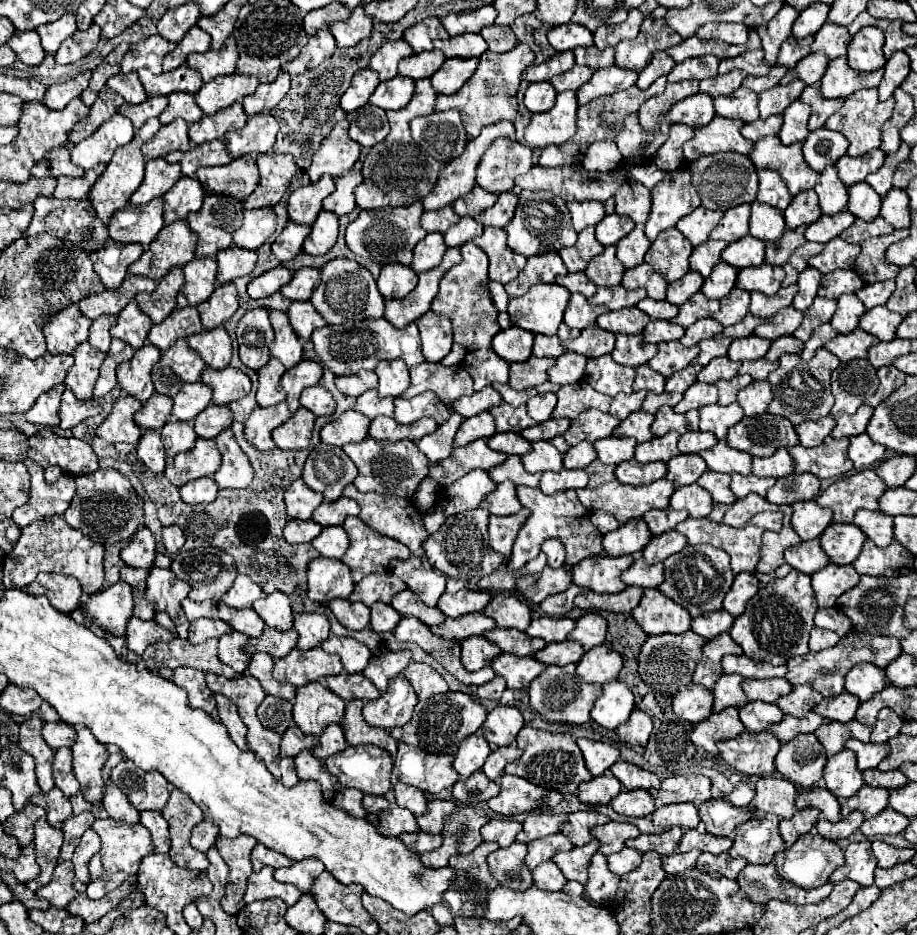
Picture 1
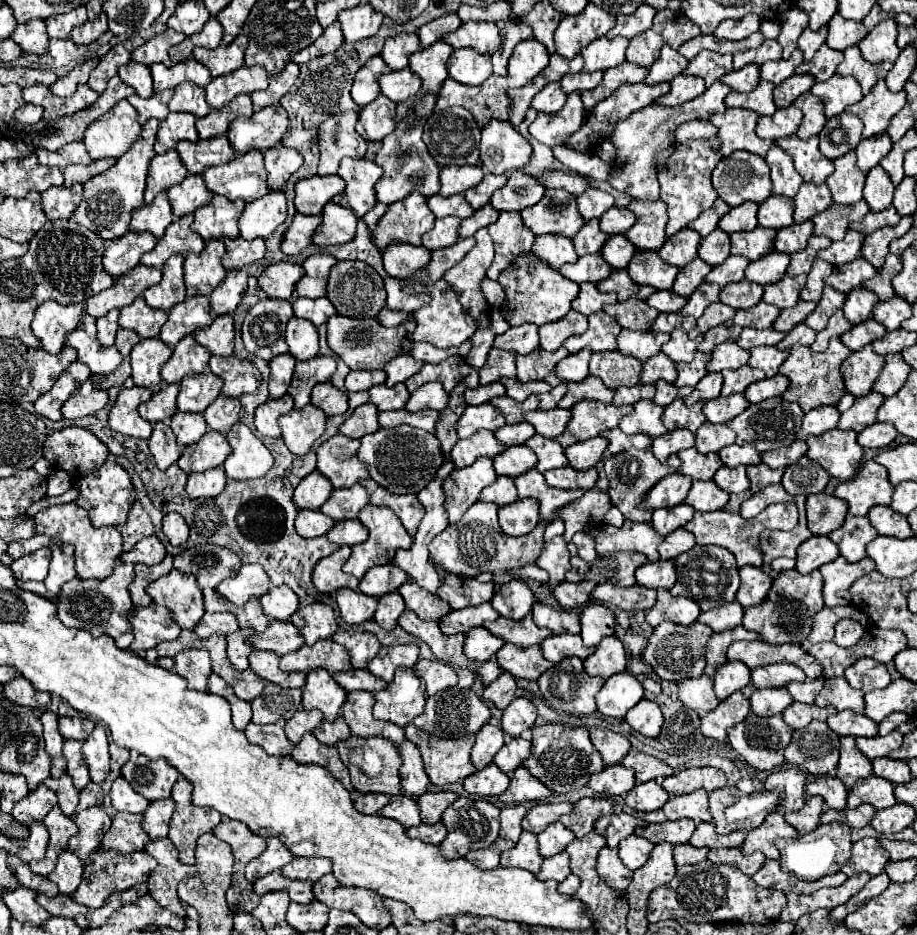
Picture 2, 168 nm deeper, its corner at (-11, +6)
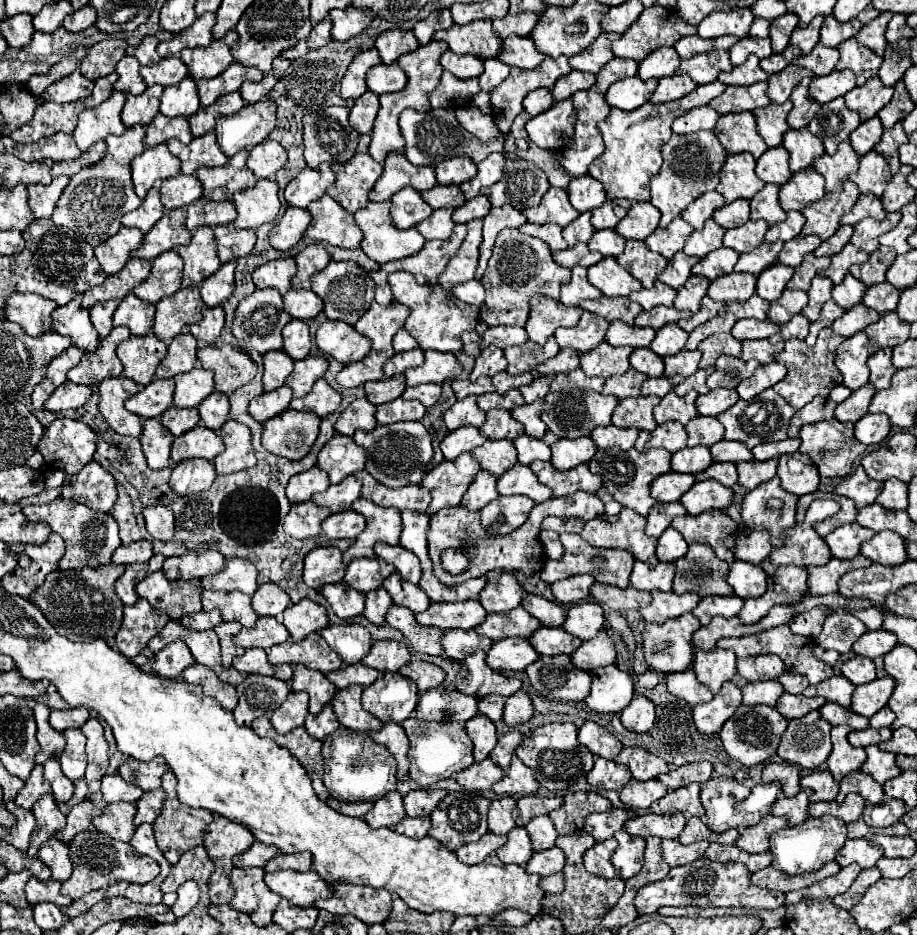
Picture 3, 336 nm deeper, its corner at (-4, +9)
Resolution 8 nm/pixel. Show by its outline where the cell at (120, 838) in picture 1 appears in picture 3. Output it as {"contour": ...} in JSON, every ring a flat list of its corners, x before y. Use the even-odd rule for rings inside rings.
{"contour":[[118,802,118,804,108,804,106,810,102,812,102,816,98,816,94,820,94,826,116,838,116,840,124,840,128,842,134,836,134,816,136,816,136,806,128,804,128,802]]}

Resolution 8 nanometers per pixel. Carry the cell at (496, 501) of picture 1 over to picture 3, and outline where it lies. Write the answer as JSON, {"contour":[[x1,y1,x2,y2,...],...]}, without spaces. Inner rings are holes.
{"contour":[[482,470,482,472,478,472,478,476,474,478,474,484,470,484,468,492,464,494,462,506,470,508,470,510,480,510,484,504,496,500,498,496,500,494,496,490,496,478,490,472]]}

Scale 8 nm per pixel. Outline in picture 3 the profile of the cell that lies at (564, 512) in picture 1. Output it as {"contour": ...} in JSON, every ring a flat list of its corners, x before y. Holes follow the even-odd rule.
{"contour":[[514,464,510,470,506,470,498,478,498,492,500,494,524,494,532,498,534,502,546,502,552,498,550,488,540,484,532,472,530,466,524,464]]}

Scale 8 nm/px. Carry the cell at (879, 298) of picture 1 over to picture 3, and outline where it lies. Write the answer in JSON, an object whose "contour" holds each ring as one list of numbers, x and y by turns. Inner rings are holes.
{"contour":[[880,246,876,252,870,254,866,264,850,268,850,274,854,274,866,286,874,286,874,284,886,282,886,272,892,266,894,258,896,258,896,252,892,248]]}

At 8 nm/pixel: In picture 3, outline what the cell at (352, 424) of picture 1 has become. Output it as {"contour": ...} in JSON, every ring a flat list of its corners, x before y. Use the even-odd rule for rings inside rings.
{"contour":[[358,398,354,400,338,418,336,422,336,432,338,434,348,434,352,436,356,430,374,430,376,420,374,420,376,406,368,402,368,398]]}

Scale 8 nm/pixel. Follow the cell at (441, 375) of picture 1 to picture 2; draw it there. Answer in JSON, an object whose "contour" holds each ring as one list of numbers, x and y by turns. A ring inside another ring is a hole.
{"contour":[[455,355,455,357,449,357,441,363,437,363,437,365,425,363,417,375,413,375,411,379,405,381,405,385,413,393,415,389,419,389,421,385,425,385,429,381,439,381,443,385,443,389,449,393,469,373,471,373,471,365,467,365,467,361,463,357]]}

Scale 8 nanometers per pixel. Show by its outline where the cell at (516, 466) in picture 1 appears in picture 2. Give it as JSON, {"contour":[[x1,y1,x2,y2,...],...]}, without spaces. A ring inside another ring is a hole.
{"contour":[[527,445,507,447,507,451,493,457,493,467,497,475,507,475,507,477,517,477,533,469,535,463,537,463,537,457]]}

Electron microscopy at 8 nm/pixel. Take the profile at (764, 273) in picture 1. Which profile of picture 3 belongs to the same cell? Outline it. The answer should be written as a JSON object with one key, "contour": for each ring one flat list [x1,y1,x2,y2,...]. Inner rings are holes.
{"contour":[[774,242,774,244,760,244,760,248,756,248,754,252,748,254,740,254,738,262,736,262,736,272,750,272,754,276,758,276,762,270,766,270,768,266,776,264,778,254,782,250,782,242]]}

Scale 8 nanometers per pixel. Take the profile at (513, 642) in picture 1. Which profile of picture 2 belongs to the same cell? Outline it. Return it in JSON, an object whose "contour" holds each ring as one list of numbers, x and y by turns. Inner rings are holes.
{"contour":[[529,615,529,619,521,619,521,621,509,621,509,619,497,619,497,621,489,621,489,623,483,623,483,627,501,637,503,641,507,643,513,643,513,645,521,645,521,647,529,647,529,645,537,645,541,643,545,637,551,635,549,629,543,629,543,627,537,627,533,623,533,617]]}

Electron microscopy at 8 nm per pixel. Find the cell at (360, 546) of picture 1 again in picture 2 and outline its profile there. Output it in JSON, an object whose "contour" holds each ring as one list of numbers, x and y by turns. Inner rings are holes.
{"contour":[[365,505,361,509,361,513,359,513,359,519,369,529,369,539,365,543,355,545,353,547,353,555,345,563,345,573,355,575,357,579,361,579,365,575,365,571,371,569,371,567,375,567,375,565,387,565,387,563,391,563,397,549,409,549,411,547,409,533,405,531,403,523,397,519,397,515,393,515,393,511,389,511,389,507]]}

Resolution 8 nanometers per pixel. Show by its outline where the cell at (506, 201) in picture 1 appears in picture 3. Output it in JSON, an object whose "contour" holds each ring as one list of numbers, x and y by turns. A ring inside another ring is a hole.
{"contour":[[506,160,502,178,490,186,482,188,482,194,492,206,510,204,516,210,526,210,540,204,540,198,548,192,550,184,540,168,526,160]]}

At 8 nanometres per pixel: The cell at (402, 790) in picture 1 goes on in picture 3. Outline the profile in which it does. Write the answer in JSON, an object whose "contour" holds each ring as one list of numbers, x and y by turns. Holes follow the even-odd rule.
{"contour":[[388,722,382,726,380,732,372,732,370,734,378,744,382,744,384,748,390,750,390,754,396,758,396,766,398,766,398,780,404,780,404,776,408,776,408,768,410,768,410,760,408,760,408,750,410,750,410,740,406,740,406,732,400,724]]}

